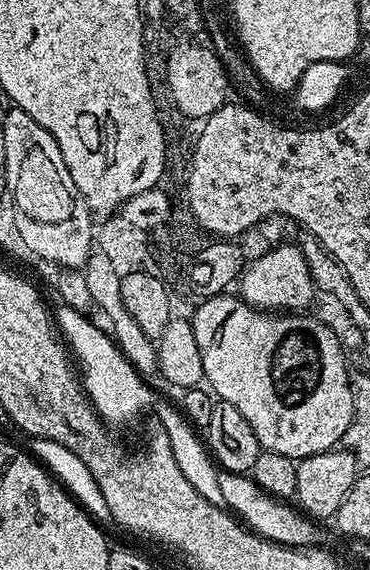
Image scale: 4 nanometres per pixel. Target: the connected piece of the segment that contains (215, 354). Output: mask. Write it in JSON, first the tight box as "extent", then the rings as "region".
{"extent":[190,292,354,460],"region":[[[232,292],[216,294],[213,298],[203,299],[199,304],[201,306],[193,312],[192,316],[190,315],[190,323],[193,328],[194,338],[197,340],[198,352],[201,353],[202,368],[204,369],[203,381],[207,383],[211,393],[219,401],[238,408],[238,412],[242,412],[242,416],[246,416],[246,424],[250,424],[250,428],[254,428],[254,436],[260,441],[261,450],[282,452],[282,456],[290,456],[299,460],[333,449],[343,439],[346,428],[350,428],[352,413],[354,412],[350,369],[348,370],[348,362],[344,359],[344,346],[340,343],[339,336],[326,323],[311,318],[311,313],[265,312],[256,309],[255,306]]]}

